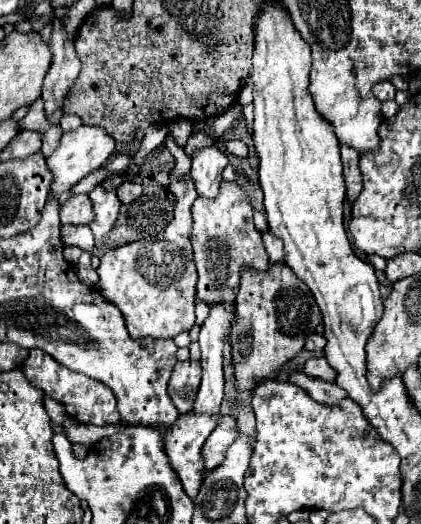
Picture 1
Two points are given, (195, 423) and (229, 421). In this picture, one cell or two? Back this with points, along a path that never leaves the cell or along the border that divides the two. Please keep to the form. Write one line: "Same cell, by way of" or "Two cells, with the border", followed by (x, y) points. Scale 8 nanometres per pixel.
Two cells, with the border (205, 474), (201, 450), (205, 440), (207, 440), (211, 432), (221, 421), (221, 416)

